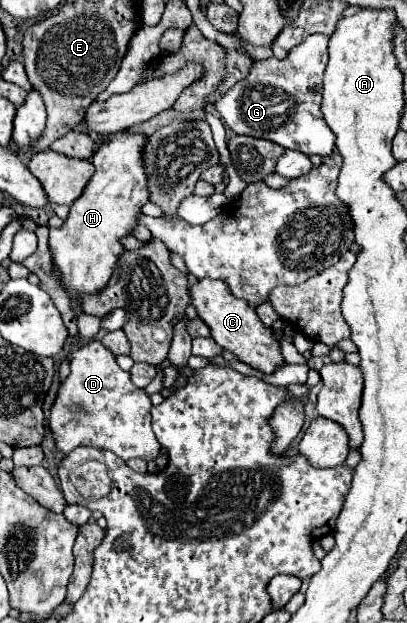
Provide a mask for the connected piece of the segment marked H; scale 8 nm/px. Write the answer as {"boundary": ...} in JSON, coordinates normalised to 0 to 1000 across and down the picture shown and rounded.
{"boundary":[[[283,213],[263,217],[243,242],[224,252],[233,281],[209,300],[204,313],[174,329],[170,348],[150,364],[120,368],[120,400],[130,422],[150,438],[160,467],[194,480],[204,474],[243,470],[263,461],[292,409],[307,403],[297,384],[322,377],[346,332],[366,323],[361,281],[351,271],[351,236],[361,220],[346,213]]]}

